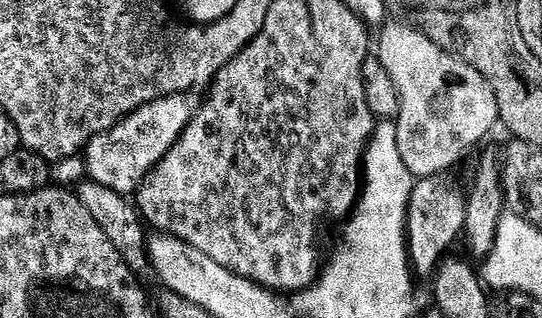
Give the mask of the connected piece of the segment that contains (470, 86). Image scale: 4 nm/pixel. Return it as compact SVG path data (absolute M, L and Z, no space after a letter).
M399 21L385 22L384 26L379 28L380 48L378 54L382 65L386 65L386 69L390 72L390 77L394 77L394 85L398 85L398 93L400 94L400 115L394 120L396 124L396 132L398 133L398 153L402 153L402 161L406 161L406 169L410 169L413 177L425 179L431 175L443 175L453 170L452 166L467 153L471 147L476 147L488 134L492 131L492 126L497 126L500 114L498 113L498 101L494 97L494 89L486 81L486 77L482 77L482 73L478 73L478 69L474 69L465 59L459 59L458 56L452 55L449 51L442 50L438 45L434 45L434 41L430 41L430 37L426 37L417 27L413 27L411 23L401 23Z

